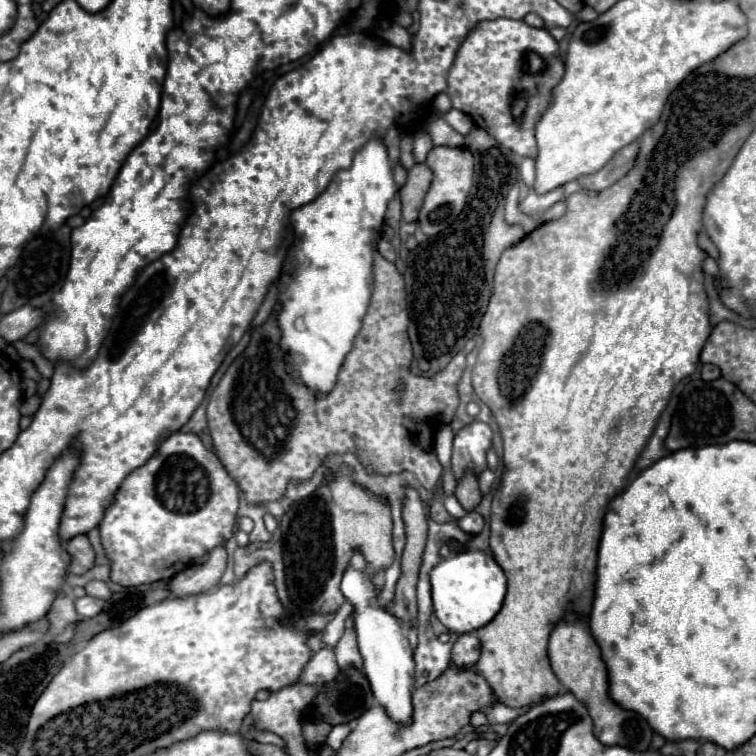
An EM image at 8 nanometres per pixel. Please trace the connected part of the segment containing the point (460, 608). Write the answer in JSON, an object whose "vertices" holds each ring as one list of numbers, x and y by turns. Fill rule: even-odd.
{"vertices":[[465,550,455,554,455,558,441,560,431,570,431,586,433,586,433,608,443,626,447,626,455,634,473,632,499,612,505,598,505,572,497,564,491,552,485,550]]}

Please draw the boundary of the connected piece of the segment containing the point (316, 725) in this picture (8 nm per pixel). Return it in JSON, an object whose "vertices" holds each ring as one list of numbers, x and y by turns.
{"vertices":[[307,720,303,726,303,736,307,740,309,746,317,746,323,744,327,734,331,732,331,724,327,722,317,722,317,720]]}

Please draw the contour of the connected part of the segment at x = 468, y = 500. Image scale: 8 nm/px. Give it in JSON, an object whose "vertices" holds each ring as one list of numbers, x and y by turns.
{"vertices":[[467,470,459,480,457,480,457,488,455,488,455,496,457,500,463,504,463,508,471,510,481,502,481,492,477,486,477,474,473,470]]}

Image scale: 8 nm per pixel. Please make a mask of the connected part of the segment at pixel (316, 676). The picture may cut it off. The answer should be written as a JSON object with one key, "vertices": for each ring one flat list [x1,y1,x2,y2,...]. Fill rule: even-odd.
{"vertices":[[321,648,317,650,311,660,305,664,299,682,301,684,325,684,337,678,339,666,335,662,335,654,331,648]]}

